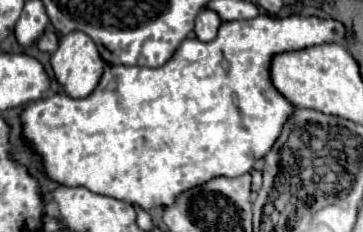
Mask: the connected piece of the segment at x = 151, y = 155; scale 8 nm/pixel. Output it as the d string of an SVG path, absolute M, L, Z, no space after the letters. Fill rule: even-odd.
M256 16L250 20L222 22L212 42L184 40L172 58L158 68L104 66L104 74L86 98L70 98L64 92L28 104L22 114L22 132L28 134L32 152L42 158L42 172L64 186L84 186L96 194L136 204L144 210L172 206L178 194L200 186L216 176L242 176L276 142L282 124L292 114L292 104L270 82L270 60L274 54L302 50L314 44L344 42L346 30L336 20L304 16Z

